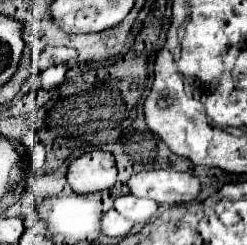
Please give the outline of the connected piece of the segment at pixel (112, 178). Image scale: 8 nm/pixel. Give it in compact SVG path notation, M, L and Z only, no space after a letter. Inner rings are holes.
M89 151L69 165L67 181L77 195L111 189L117 183L115 157L107 151Z

